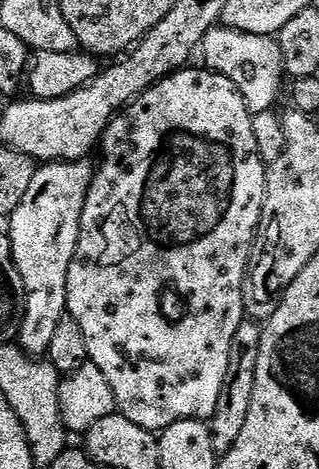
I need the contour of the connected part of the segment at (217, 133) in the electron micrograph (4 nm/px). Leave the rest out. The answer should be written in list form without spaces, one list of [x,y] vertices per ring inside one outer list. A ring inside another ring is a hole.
[[[183,67],[170,74],[150,89],[145,89],[134,98],[102,135],[100,154],[102,162],[97,162],[96,172],[84,203],[80,219],[78,246],[72,263],[68,267],[68,299],[66,313],[84,331],[84,344],[88,347],[89,364],[100,367],[100,375],[108,379],[112,387],[117,412],[132,419],[136,427],[144,427],[150,433],[161,434],[177,421],[209,422],[220,400],[220,387],[224,387],[224,375],[228,375],[228,355],[232,352],[232,339],[240,323],[247,320],[244,307],[244,279],[250,268],[250,254],[254,248],[254,238],[262,218],[264,195],[266,194],[267,162],[263,161],[256,147],[254,119],[232,79],[205,67]]]

